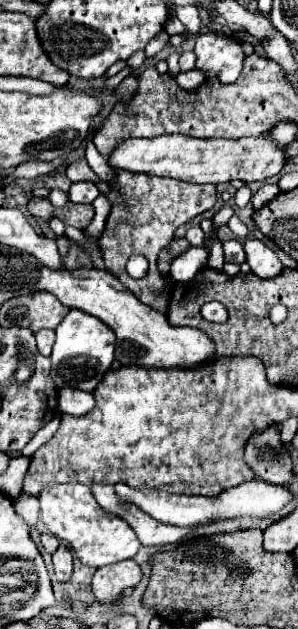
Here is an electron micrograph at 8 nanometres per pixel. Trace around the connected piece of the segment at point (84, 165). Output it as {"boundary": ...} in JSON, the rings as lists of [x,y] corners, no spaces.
{"boundary":[[[81,158],[66,167],[66,175],[71,182],[93,181],[99,190],[110,190],[107,183],[103,182],[89,167],[86,158]]]}

